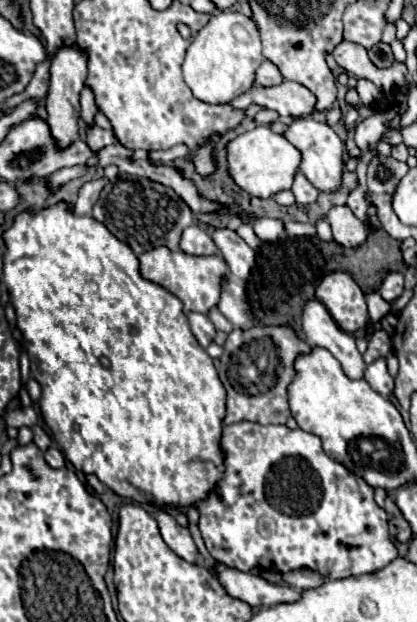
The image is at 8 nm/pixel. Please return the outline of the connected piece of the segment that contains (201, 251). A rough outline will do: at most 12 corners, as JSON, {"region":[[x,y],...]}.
{"region":[[196,224],[184,230],[180,250],[194,256],[218,252],[212,236]]}

